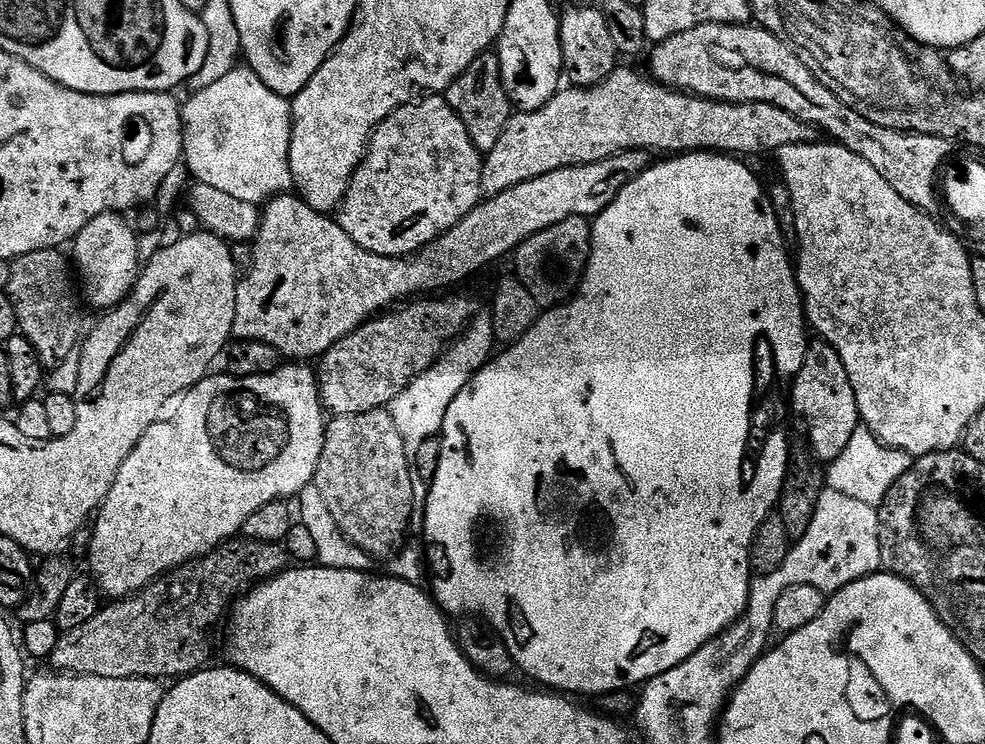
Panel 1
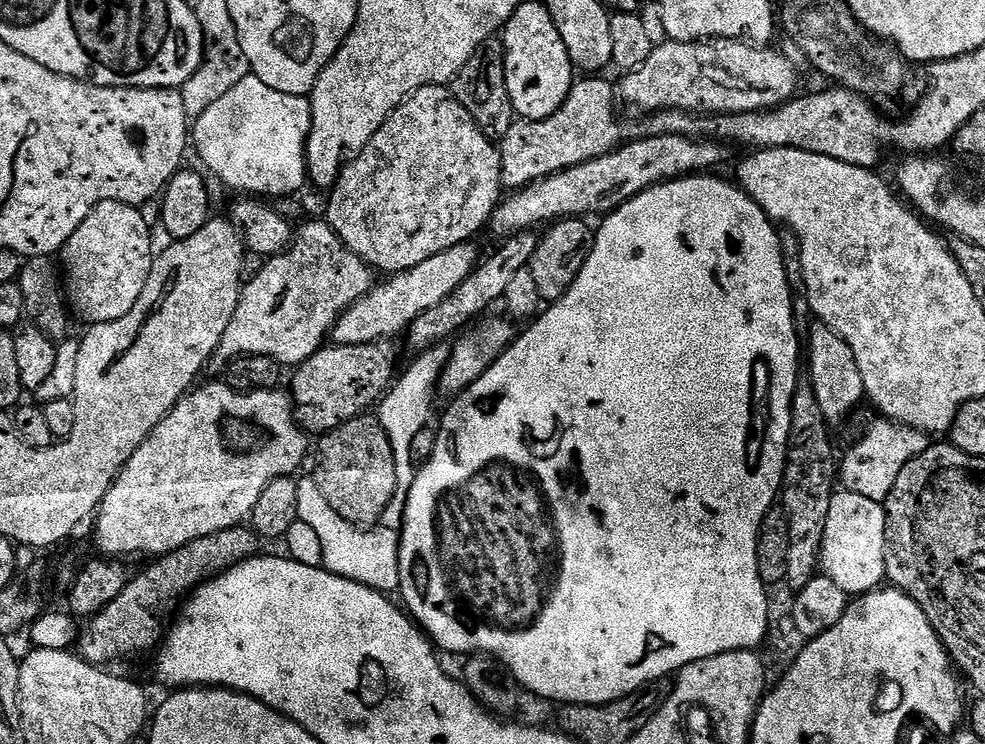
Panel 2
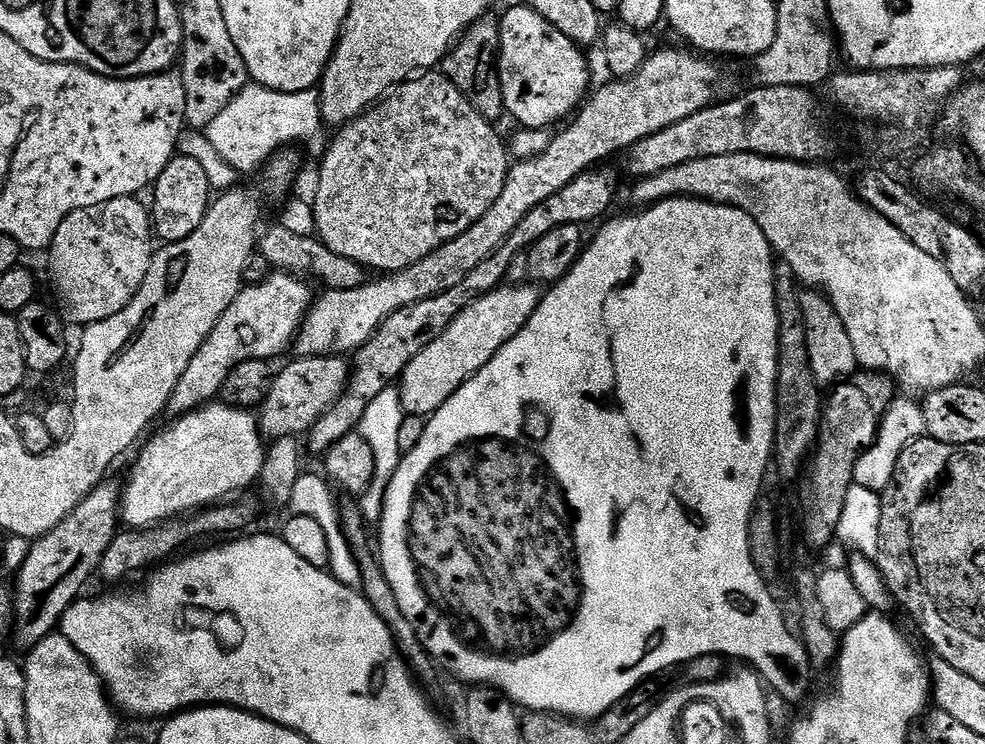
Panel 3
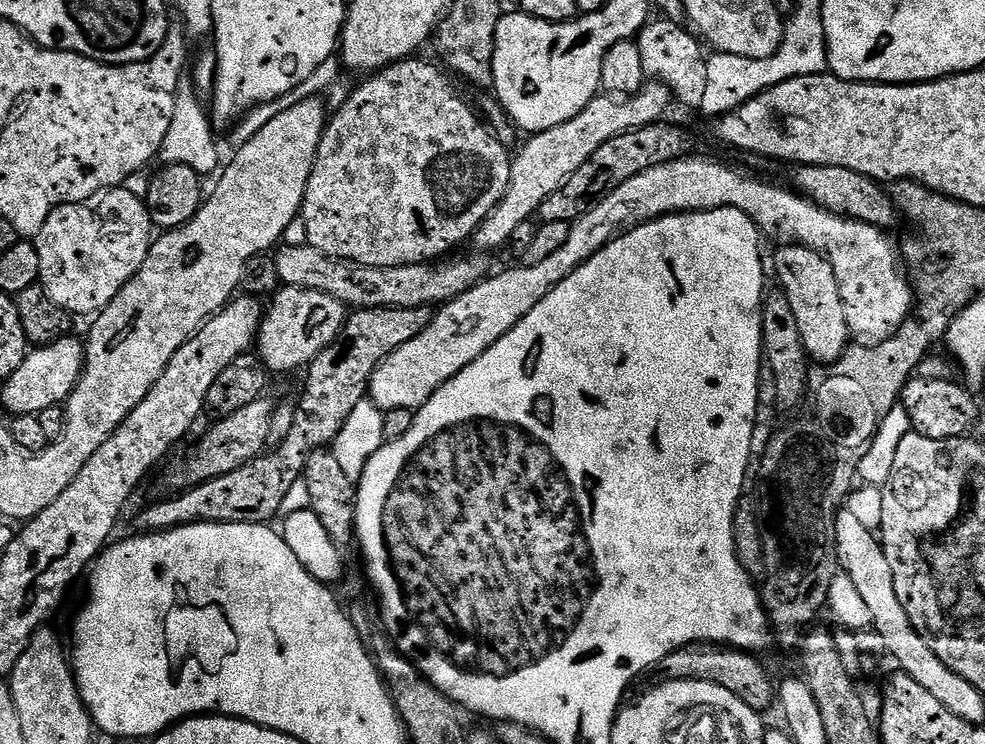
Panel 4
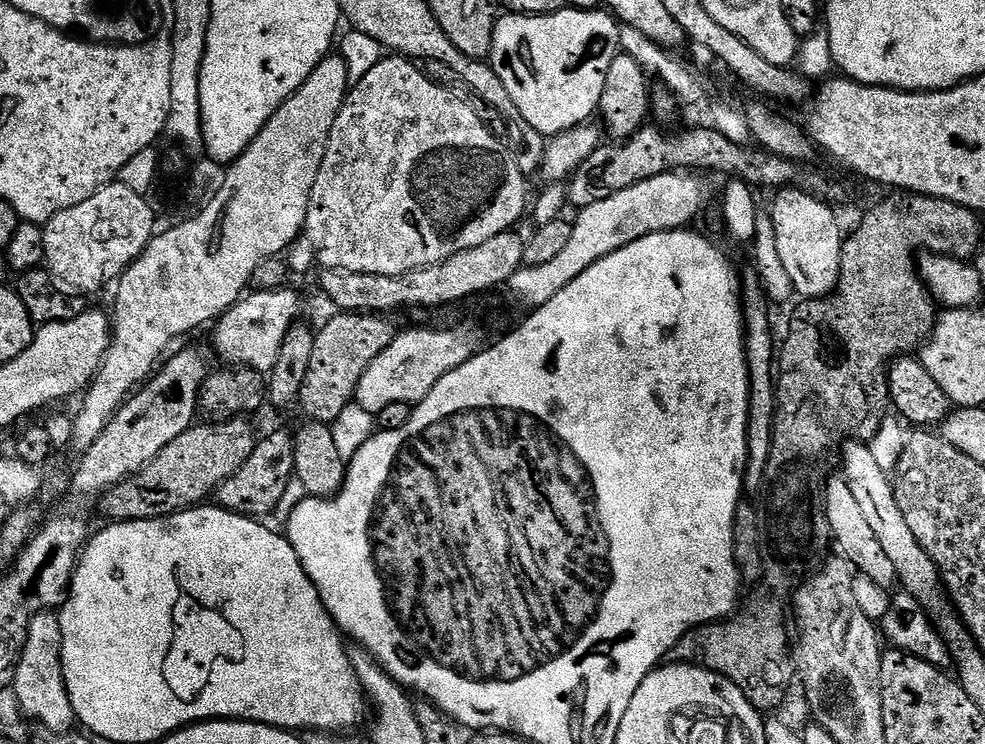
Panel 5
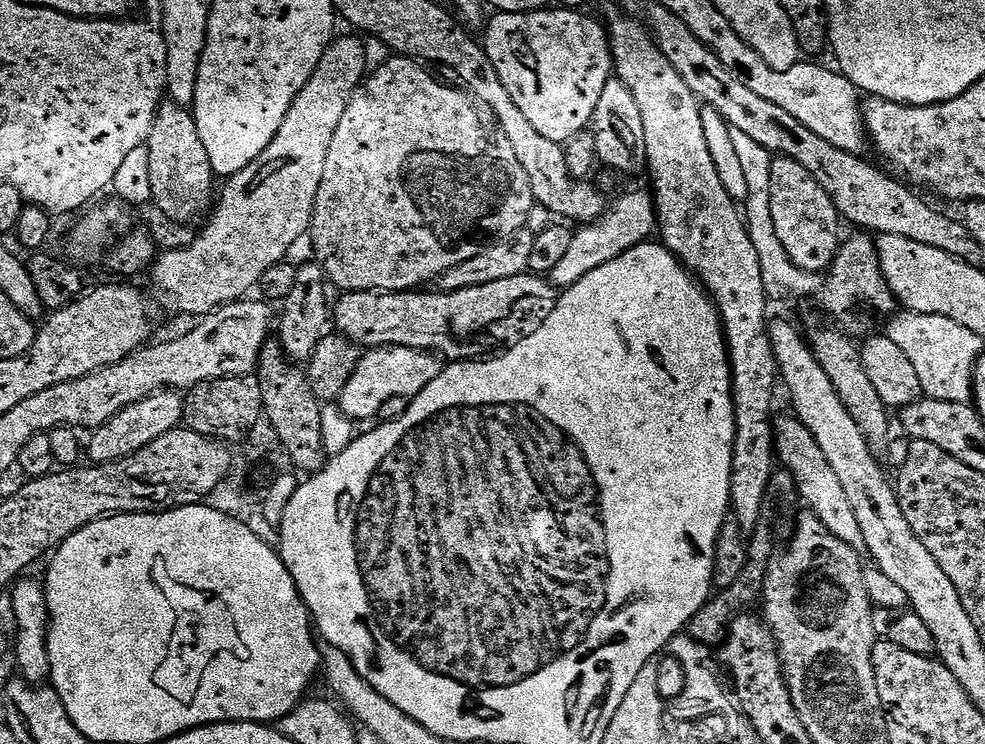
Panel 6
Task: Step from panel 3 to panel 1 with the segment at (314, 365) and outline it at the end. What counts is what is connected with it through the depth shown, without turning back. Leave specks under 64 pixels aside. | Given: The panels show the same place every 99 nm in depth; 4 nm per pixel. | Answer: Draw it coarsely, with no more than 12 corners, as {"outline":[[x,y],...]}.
{"outline":[[420,298],[318,360],[333,417],[387,409],[472,323]]}

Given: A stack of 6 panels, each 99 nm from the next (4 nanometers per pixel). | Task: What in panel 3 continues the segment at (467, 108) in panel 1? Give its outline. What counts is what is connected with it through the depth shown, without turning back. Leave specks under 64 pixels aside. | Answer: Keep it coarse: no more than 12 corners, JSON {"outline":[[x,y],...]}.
{"outline":[[500,22],[469,24],[441,73],[483,117],[506,114]]}

